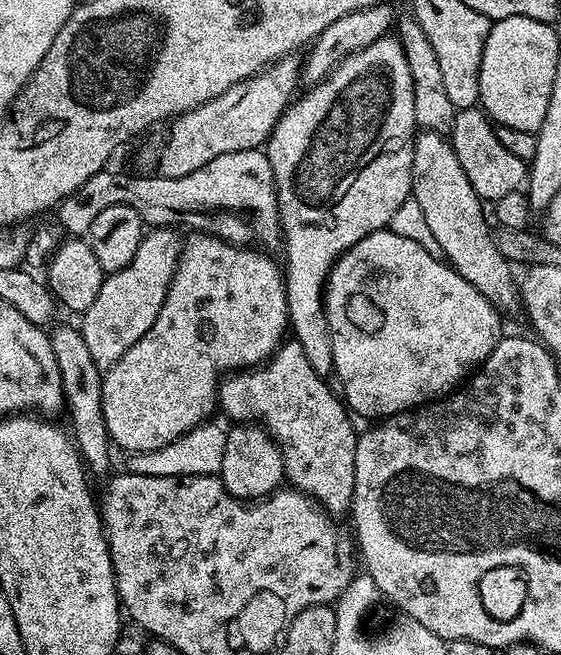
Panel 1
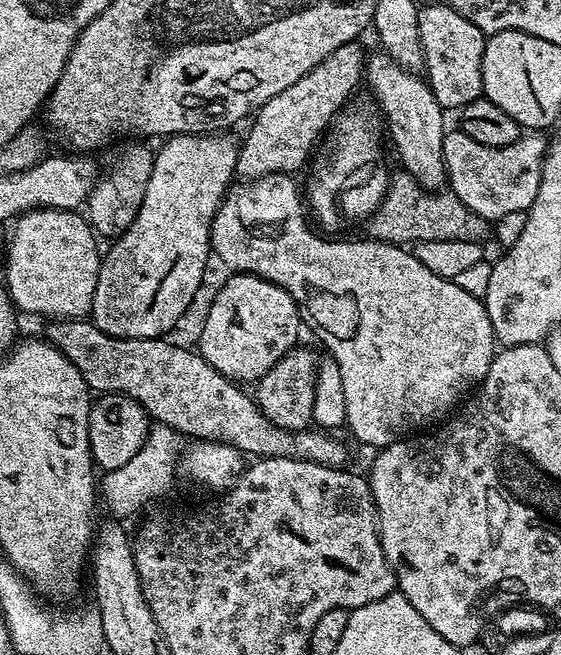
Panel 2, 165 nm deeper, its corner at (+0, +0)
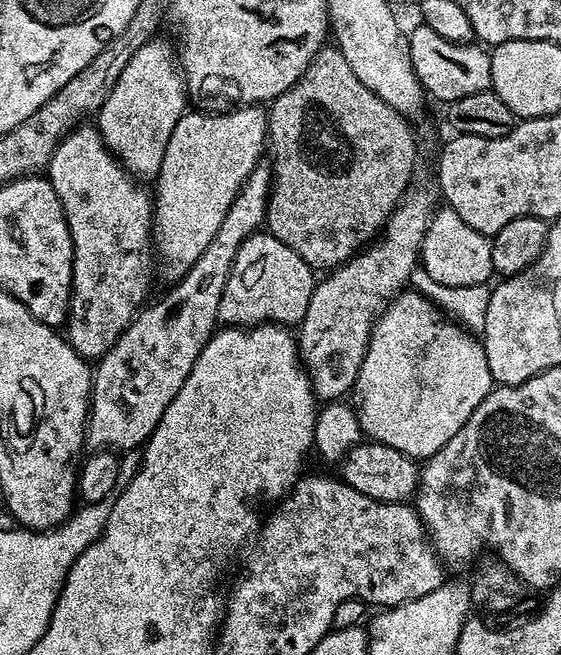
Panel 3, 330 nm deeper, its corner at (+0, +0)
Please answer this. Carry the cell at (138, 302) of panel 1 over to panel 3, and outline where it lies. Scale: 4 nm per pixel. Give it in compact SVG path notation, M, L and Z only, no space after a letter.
M240 106L237 107L235 110L228 110L232 112L220 112L217 116L211 116L208 112L192 112L192 110L185 111L184 116L178 122L178 126L174 126L174 134L170 134L170 142L166 146L166 154L162 154L162 166L160 167L160 173L157 174L156 179L154 181L154 187L156 187L156 192L154 188L154 211L152 213L152 226L150 229L150 240L151 243L154 245L154 252L156 248L156 252L160 255L160 260L164 263L164 272L166 275L169 276L169 281L175 282L181 280L184 275L188 273L190 270L190 266L194 266L194 262L198 262L198 258L202 254L202 250L206 250L206 246L210 246L210 242L214 242L214 234L218 234L218 226L222 226L222 218L226 218L226 210L230 210L230 206L234 202L234 198L240 193L240 188L244 185L244 180L250 176L253 170L256 169L256 165L261 163L262 157L260 156L263 154L265 155L266 152L266 141L268 138L268 113L265 111L263 107L260 106Z

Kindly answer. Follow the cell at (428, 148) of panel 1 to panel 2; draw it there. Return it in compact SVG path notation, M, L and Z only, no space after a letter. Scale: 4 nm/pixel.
M379 55L367 61L366 82L369 82L378 93L391 147L393 144L397 154L400 155L399 167L409 172L423 188L443 189L448 179L442 152L442 142L446 131L446 125L444 125L446 109L438 102L438 98L434 98L427 79L421 78L415 72L406 71L405 68L393 62L388 55Z

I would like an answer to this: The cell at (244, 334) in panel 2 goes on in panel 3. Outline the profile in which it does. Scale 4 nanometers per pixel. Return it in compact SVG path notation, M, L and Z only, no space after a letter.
M261 230L250 237L238 250L222 302L218 302L218 321L224 326L250 328L269 322L281 326L296 326L310 306L314 287L314 269L290 246L278 242L267 231Z

